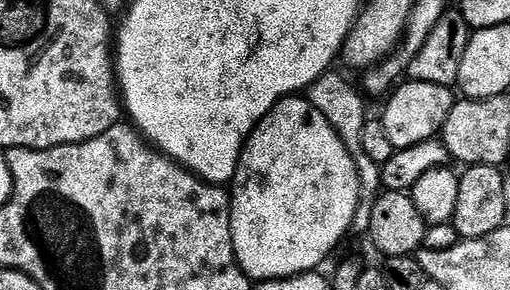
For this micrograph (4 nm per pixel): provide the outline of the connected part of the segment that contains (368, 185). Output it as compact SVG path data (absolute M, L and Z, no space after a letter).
M329 71L309 86L306 90L306 99L318 111L322 111L322 115L326 115L326 123L330 123L330 127L334 127L334 131L338 131L342 143L346 143L350 155L356 160L356 170L360 176L360 194L358 195L358 211L354 211L351 232L364 235L367 234L370 227L370 219L374 216L374 203L380 198L382 186L380 184L380 165L363 153L362 131L366 120L365 98L357 86L356 89L346 78L339 77L336 71Z

